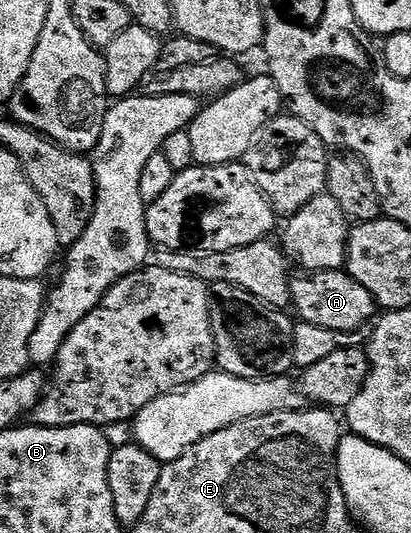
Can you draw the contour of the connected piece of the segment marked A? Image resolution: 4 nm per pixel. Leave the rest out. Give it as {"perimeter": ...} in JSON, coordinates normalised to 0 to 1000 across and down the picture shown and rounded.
{"perimeter":[[[842,505],[720,512],[708,525],[708,574],[735,602],[771,608],[771,615],[800,615],[825,630],[852,630],[864,619],[886,617],[917,583],[912,557],[869,533]]]}

